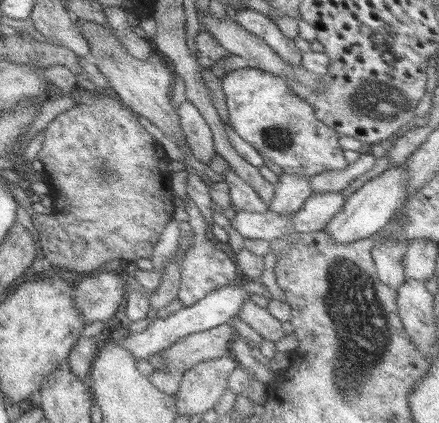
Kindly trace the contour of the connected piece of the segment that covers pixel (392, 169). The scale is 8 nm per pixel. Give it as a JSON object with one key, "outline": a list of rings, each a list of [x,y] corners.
{"outline":[[[405,163],[388,165],[381,174],[364,182],[359,189],[346,195],[342,207],[326,222],[321,229],[334,243],[352,243],[359,239],[370,238],[381,231],[399,209],[405,196]]]}

